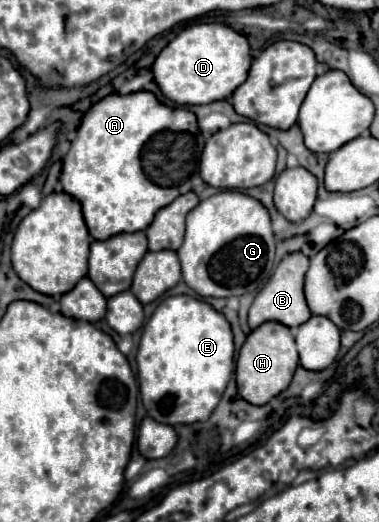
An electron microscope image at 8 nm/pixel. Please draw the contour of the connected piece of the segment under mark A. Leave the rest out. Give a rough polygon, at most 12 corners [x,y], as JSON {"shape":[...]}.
{"shape":[[151,91],[83,115],[61,171],[91,237],[191,189],[199,125]]}

